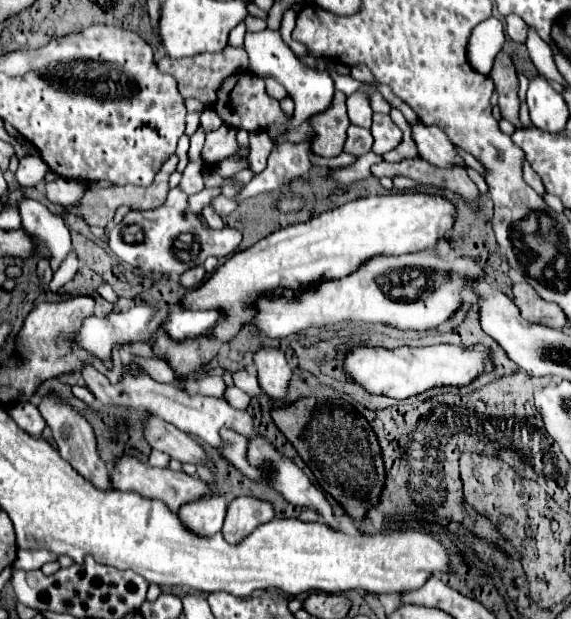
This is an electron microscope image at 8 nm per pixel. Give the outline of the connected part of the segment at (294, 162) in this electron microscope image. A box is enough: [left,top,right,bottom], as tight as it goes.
[211,141,312,212]

